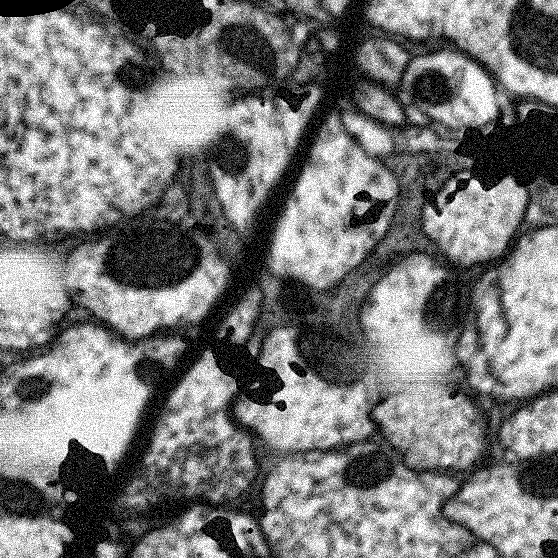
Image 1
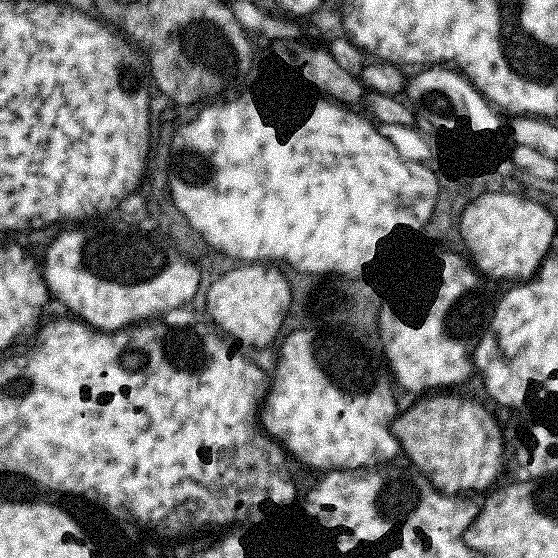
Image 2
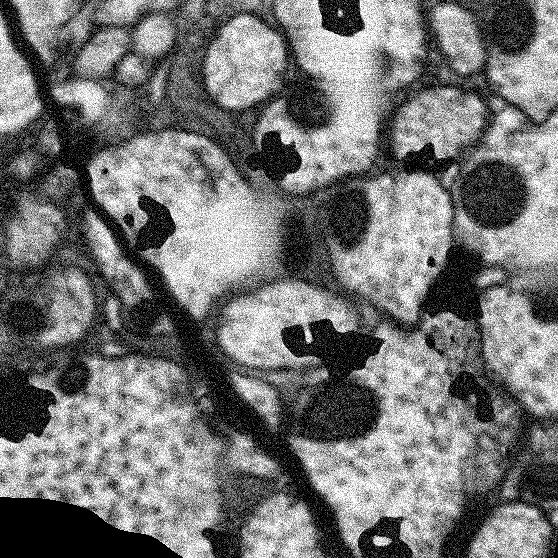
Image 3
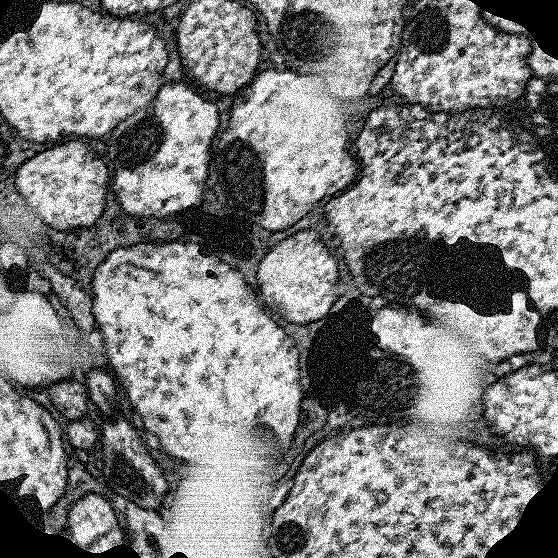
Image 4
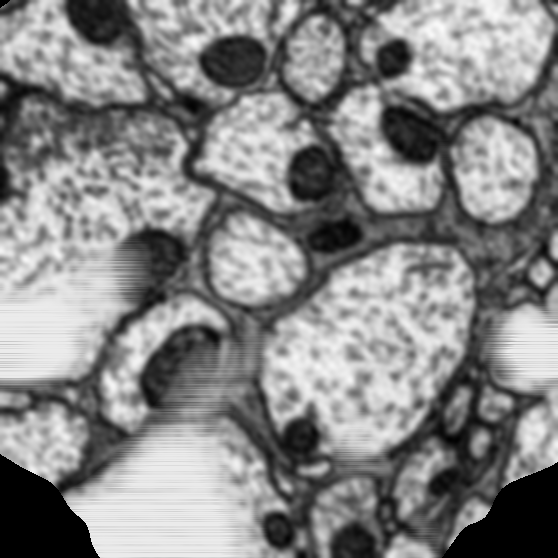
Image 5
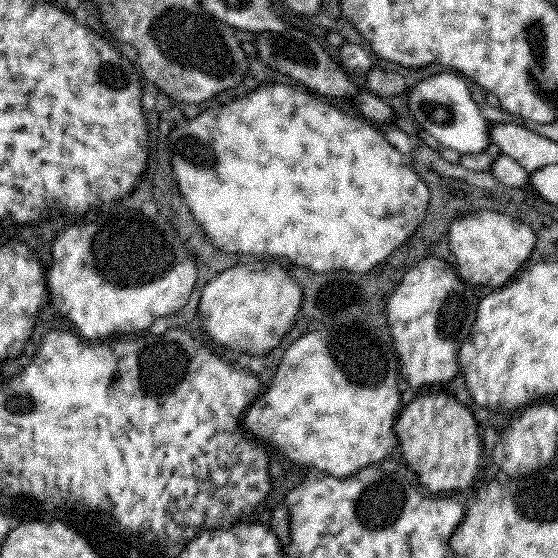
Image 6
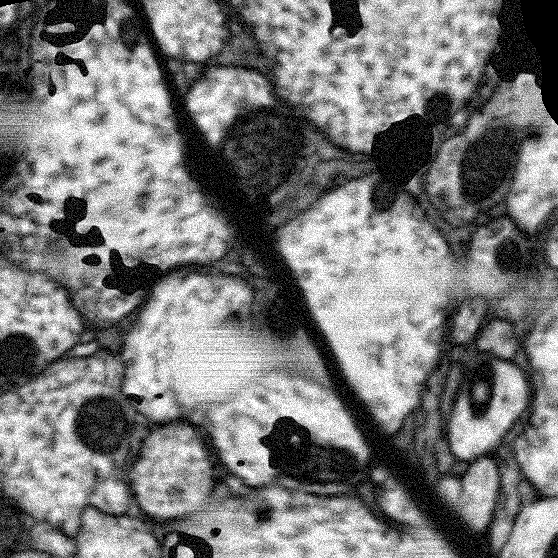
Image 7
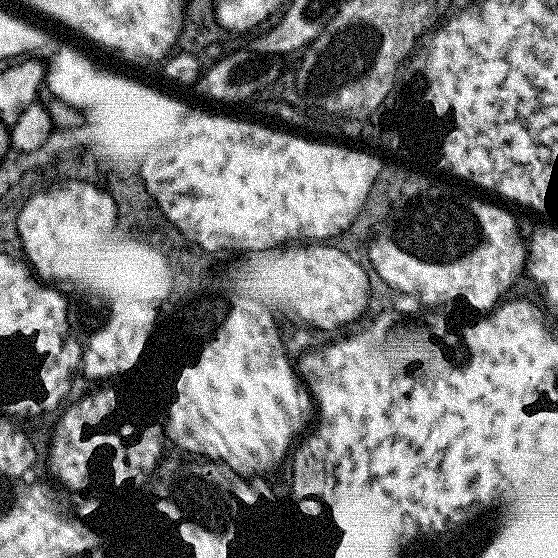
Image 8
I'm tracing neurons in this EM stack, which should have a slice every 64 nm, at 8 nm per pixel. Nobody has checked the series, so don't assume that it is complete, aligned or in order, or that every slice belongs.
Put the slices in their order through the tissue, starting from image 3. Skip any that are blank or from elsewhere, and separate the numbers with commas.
3, 5, 7, 4, 6, 8, 2, 1

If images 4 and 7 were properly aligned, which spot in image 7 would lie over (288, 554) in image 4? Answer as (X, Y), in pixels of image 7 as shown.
(448, 94)

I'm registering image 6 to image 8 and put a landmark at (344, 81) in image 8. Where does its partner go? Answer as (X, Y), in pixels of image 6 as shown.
(201, 67)

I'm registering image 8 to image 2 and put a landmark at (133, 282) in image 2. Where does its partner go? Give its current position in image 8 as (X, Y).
(440, 259)

